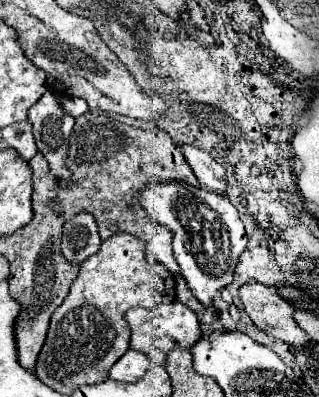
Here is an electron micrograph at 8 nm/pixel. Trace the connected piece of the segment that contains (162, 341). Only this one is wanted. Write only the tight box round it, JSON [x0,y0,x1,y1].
[126,301,202,365]

